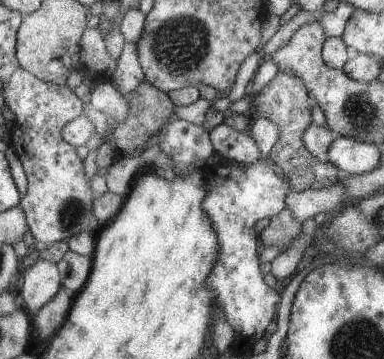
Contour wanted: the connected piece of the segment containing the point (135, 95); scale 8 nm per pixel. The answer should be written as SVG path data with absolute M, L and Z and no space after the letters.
M144 80L135 92L123 93L126 103L131 108L130 119L126 123L115 123L109 126L107 141L117 150L117 158L138 157L142 155L150 141L150 137L159 133L165 126L174 120L175 103L170 99L170 94L154 87L151 83Z

